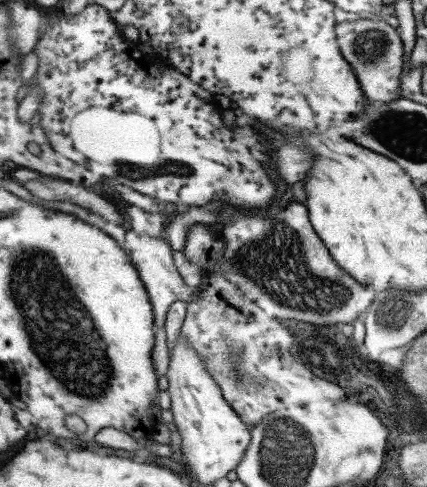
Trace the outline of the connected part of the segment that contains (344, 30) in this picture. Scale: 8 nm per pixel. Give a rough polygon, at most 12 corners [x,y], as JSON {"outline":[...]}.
{"outline":[[380,17],[337,25],[369,101],[401,97],[403,42]]}

